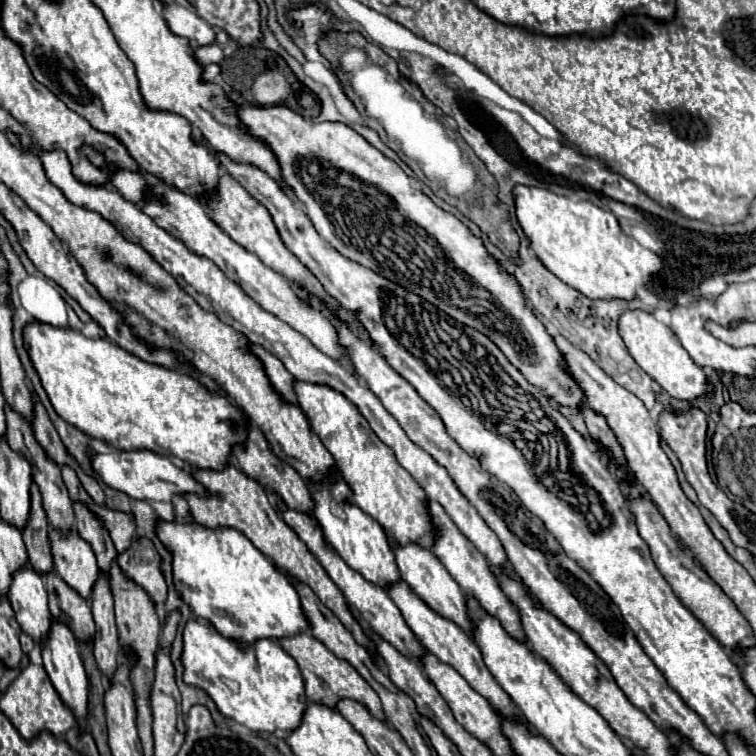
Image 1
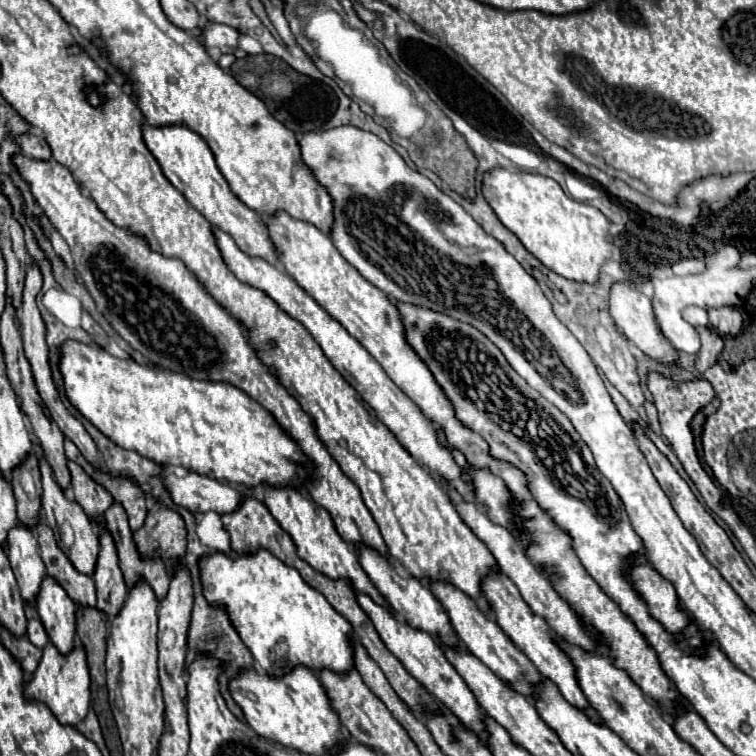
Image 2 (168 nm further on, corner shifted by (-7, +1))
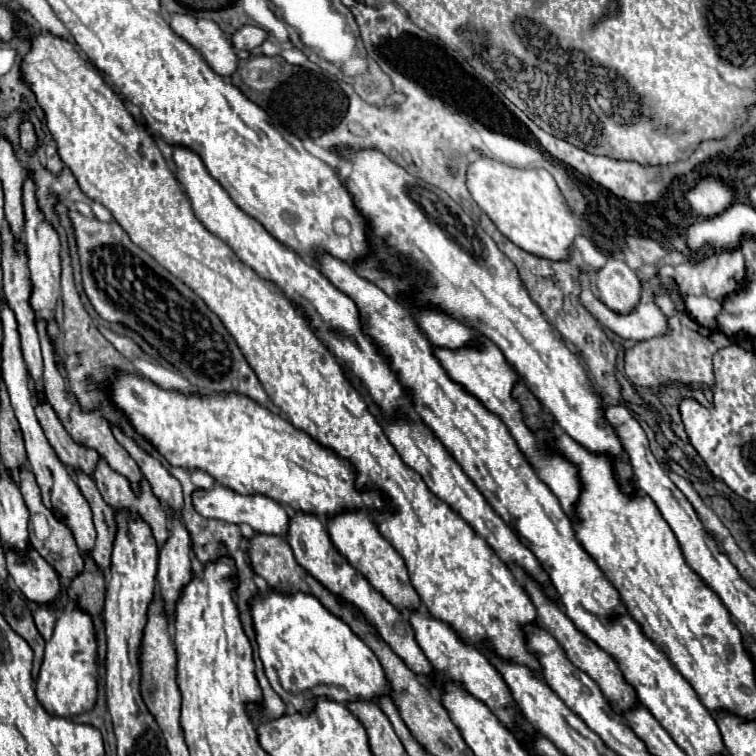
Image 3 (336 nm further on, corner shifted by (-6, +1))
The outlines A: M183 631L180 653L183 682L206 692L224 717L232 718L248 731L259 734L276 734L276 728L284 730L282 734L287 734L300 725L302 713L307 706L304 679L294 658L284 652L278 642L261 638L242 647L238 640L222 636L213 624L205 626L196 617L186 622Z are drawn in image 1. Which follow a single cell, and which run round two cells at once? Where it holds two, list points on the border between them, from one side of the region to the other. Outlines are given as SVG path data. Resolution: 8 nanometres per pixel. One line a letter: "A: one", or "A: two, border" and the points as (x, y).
A: one

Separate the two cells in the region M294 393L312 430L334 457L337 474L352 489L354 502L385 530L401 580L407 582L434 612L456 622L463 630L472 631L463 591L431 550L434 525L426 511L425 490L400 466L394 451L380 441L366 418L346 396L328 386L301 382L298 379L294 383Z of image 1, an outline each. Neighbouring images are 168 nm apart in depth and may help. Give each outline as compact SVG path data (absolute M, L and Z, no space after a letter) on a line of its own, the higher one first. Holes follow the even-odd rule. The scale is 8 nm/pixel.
M296 379L294 393L298 405L305 413L312 430L337 463L337 474L352 489L354 502L374 518L387 537L395 538L400 545L407 542L431 548L434 525L426 511L427 494L418 482L404 470L394 457L394 451L380 441L358 408L328 386L310 384Z
M387 537L394 554L396 567L400 571L400 578L410 585L415 594L426 602L434 612L440 616L456 622L463 630L472 631L471 622L466 613L464 593L458 583L450 576L450 572L442 565L442 562L433 554L431 548L425 548L418 542L407 542L400 545L395 538Z

